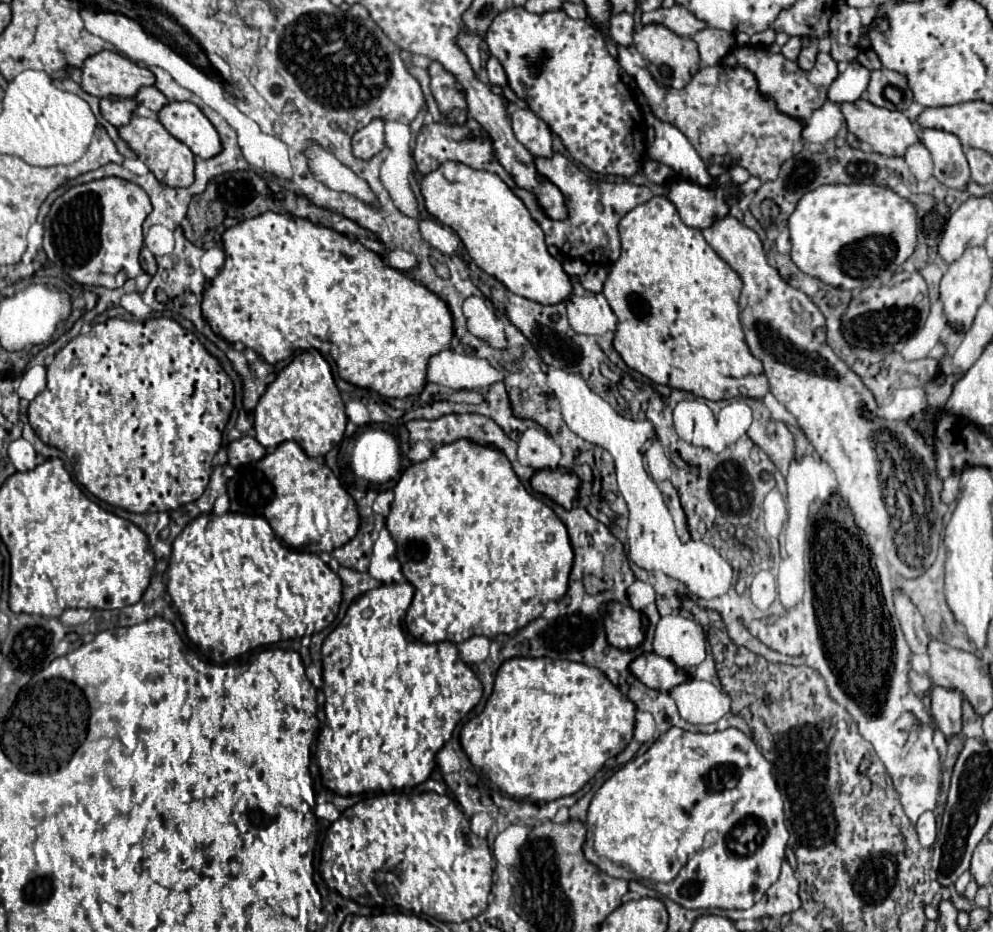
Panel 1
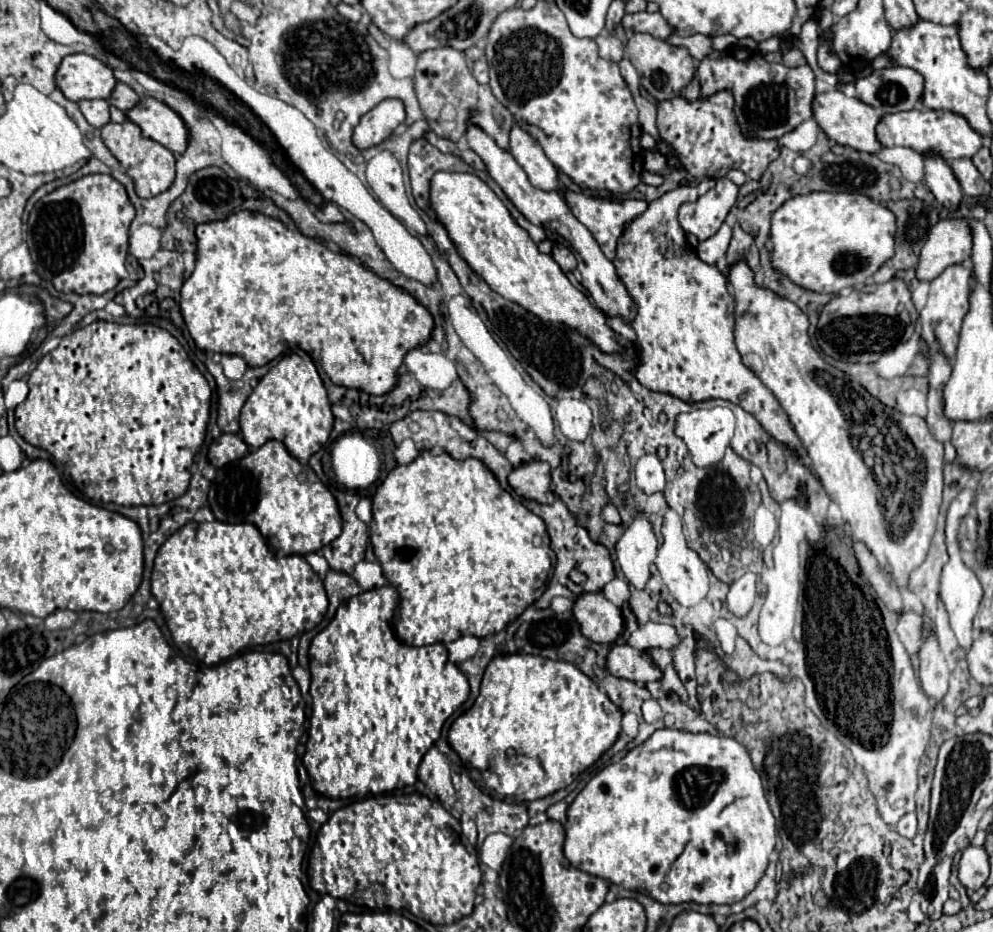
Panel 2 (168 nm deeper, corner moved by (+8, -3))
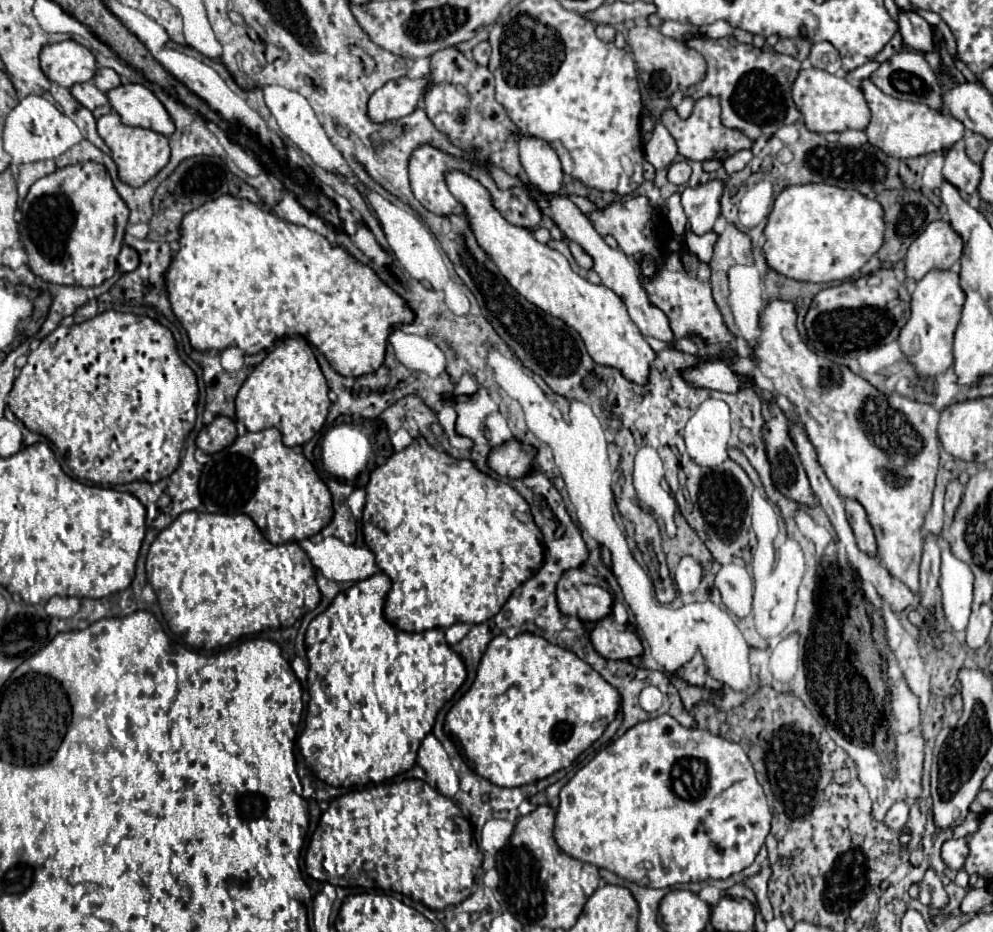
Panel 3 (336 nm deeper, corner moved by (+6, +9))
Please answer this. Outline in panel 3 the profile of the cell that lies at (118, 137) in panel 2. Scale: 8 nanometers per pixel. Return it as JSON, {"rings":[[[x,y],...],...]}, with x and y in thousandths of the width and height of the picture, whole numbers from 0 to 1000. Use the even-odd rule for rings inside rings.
{"rings":[[[116,120],[106,122],[98,129],[98,142],[112,161],[112,170],[118,176],[120,193],[130,200],[144,200],[154,187],[158,187],[158,182],[162,182],[162,178],[166,178],[166,174],[170,174],[170,152],[164,144],[126,135]]]}

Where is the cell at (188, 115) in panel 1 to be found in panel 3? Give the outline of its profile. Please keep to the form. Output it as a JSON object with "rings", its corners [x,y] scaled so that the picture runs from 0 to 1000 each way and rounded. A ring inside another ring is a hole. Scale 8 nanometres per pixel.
{"rings":[[[128,88],[110,97],[108,105],[114,120],[122,124],[124,133],[150,137],[164,146],[174,144],[176,139],[174,129],[170,127],[166,114],[158,107],[158,103],[150,94]]]}

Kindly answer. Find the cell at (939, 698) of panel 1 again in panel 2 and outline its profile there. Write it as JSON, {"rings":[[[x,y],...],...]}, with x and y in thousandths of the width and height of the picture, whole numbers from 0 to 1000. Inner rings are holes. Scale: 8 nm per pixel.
{"rings":[[[932,667],[932,689],[930,689],[930,695],[927,695],[927,719],[925,719],[925,727],[927,727],[927,734],[930,734],[930,740],[932,745],[942,753],[946,755],[950,751],[950,747],[954,745],[954,736],[956,736],[956,717],[954,717],[954,710],[952,710],[952,704],[946,695],[946,689],[944,689],[944,682],[940,680],[938,672]]]}

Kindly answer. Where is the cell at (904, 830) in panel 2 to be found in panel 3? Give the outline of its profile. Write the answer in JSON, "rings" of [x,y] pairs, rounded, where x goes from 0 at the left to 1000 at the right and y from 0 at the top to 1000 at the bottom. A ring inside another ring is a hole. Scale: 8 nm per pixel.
{"rings":[[[901,861],[895,869],[893,869],[893,873],[891,873],[891,878],[889,878],[889,882],[891,882],[891,886],[895,888],[895,891],[905,891],[907,886],[911,886],[911,882],[915,880],[915,865],[913,865],[913,861]]]}

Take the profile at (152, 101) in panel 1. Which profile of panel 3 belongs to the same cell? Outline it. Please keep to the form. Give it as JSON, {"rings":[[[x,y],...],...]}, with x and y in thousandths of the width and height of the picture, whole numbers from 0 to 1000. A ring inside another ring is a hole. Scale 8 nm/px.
{"rings":[[[98,73],[94,86],[96,86],[96,92],[100,97],[104,97],[104,99],[110,99],[114,92],[120,92],[122,90],[122,84],[112,73]]]}

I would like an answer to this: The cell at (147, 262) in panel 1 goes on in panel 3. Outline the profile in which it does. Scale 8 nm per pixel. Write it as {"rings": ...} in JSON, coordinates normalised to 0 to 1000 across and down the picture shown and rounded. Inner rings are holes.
{"rings":[[[124,264],[120,270],[120,277],[118,277],[118,283],[120,283],[122,292],[132,292],[140,285],[140,273],[134,266]]]}

